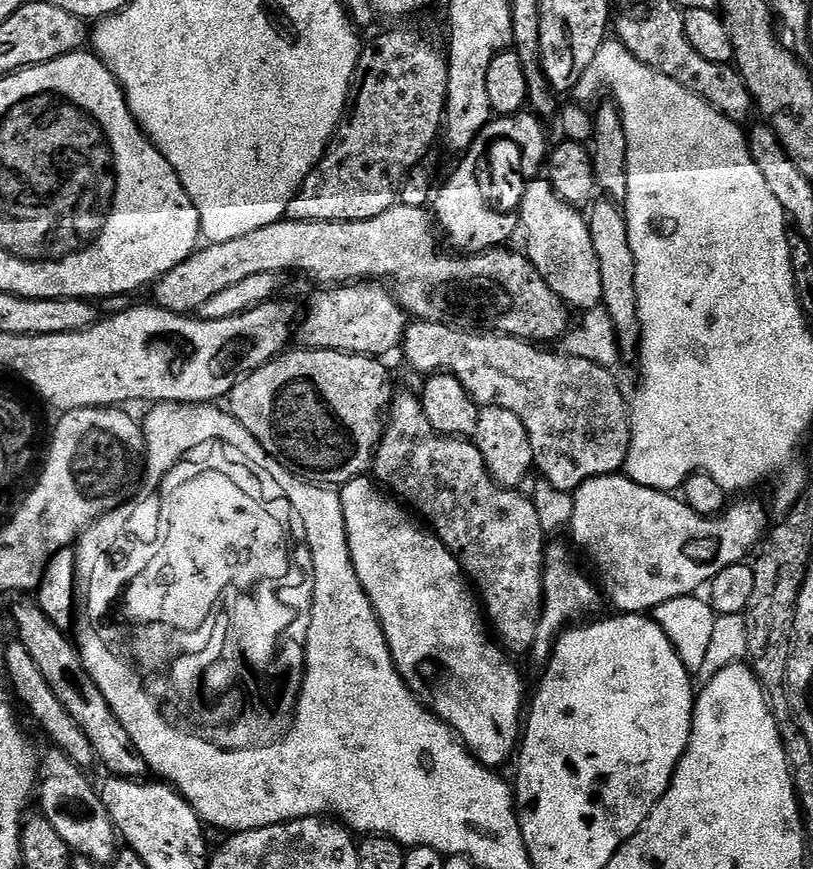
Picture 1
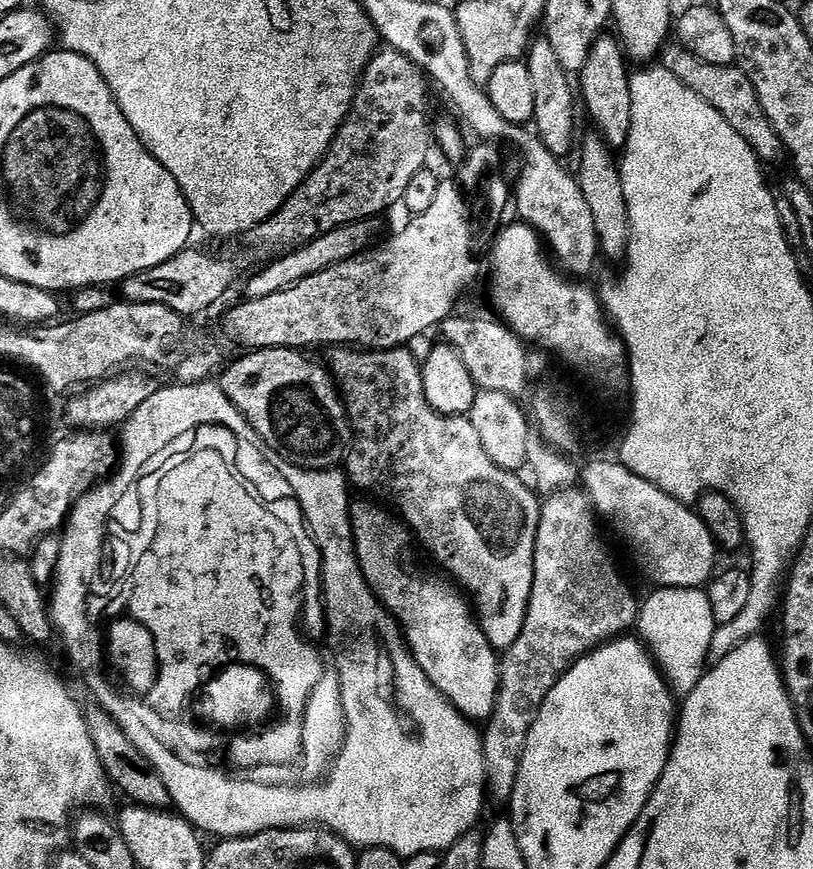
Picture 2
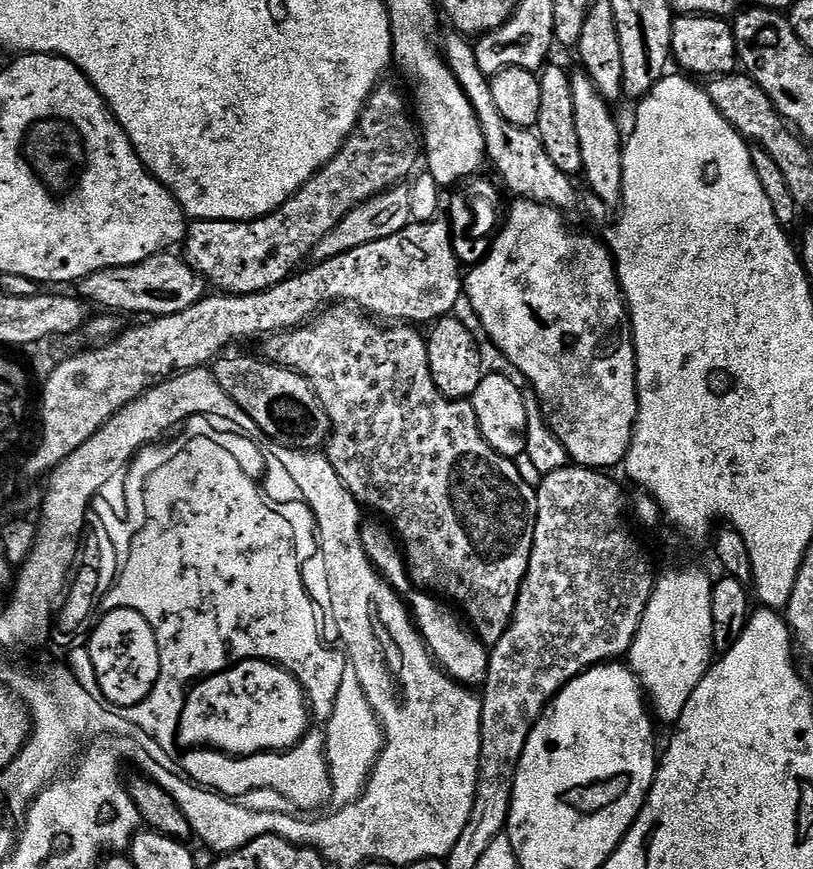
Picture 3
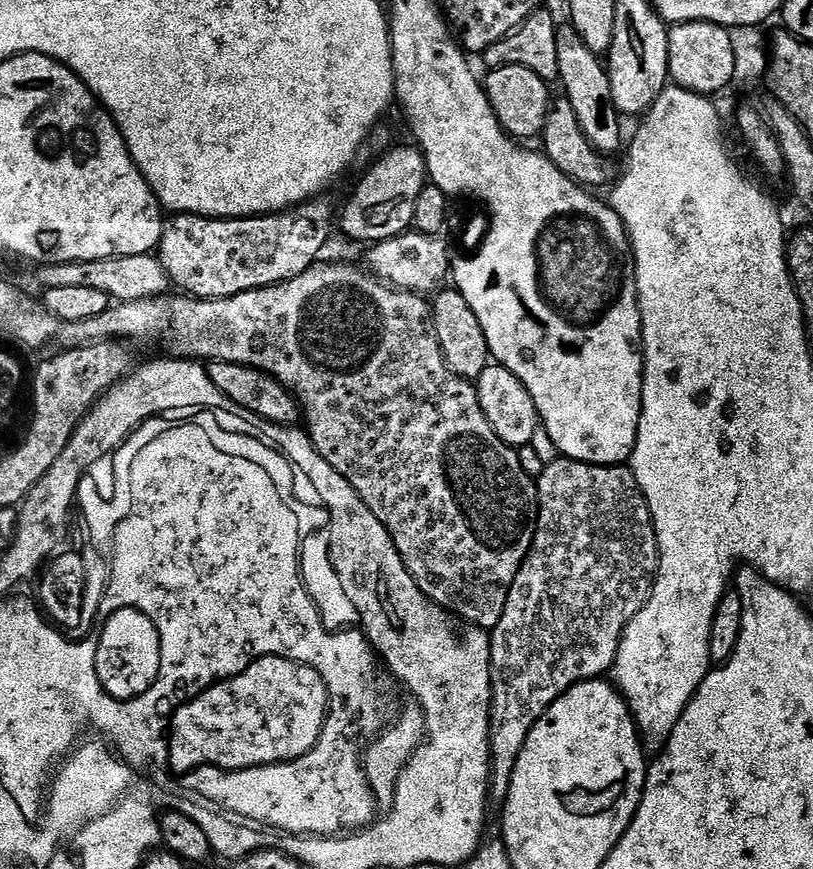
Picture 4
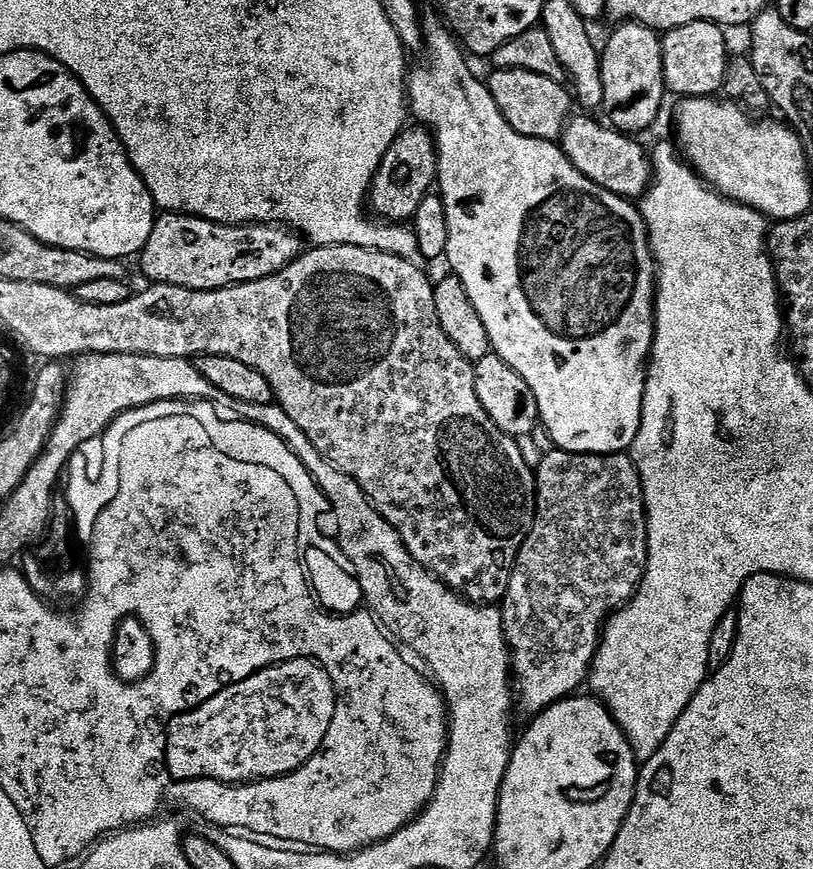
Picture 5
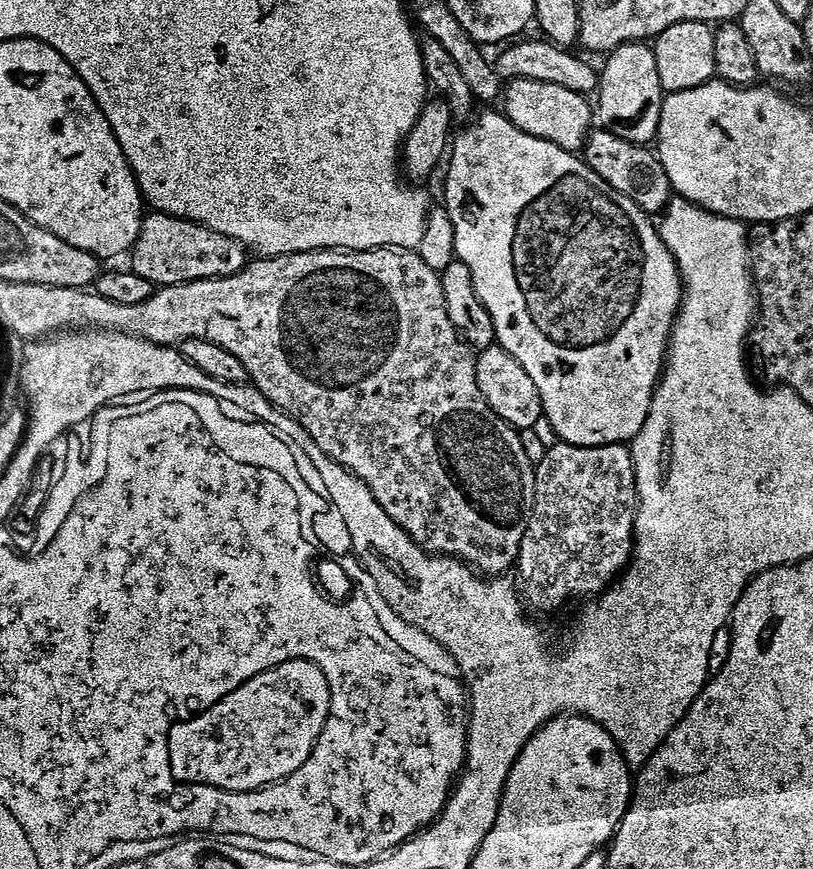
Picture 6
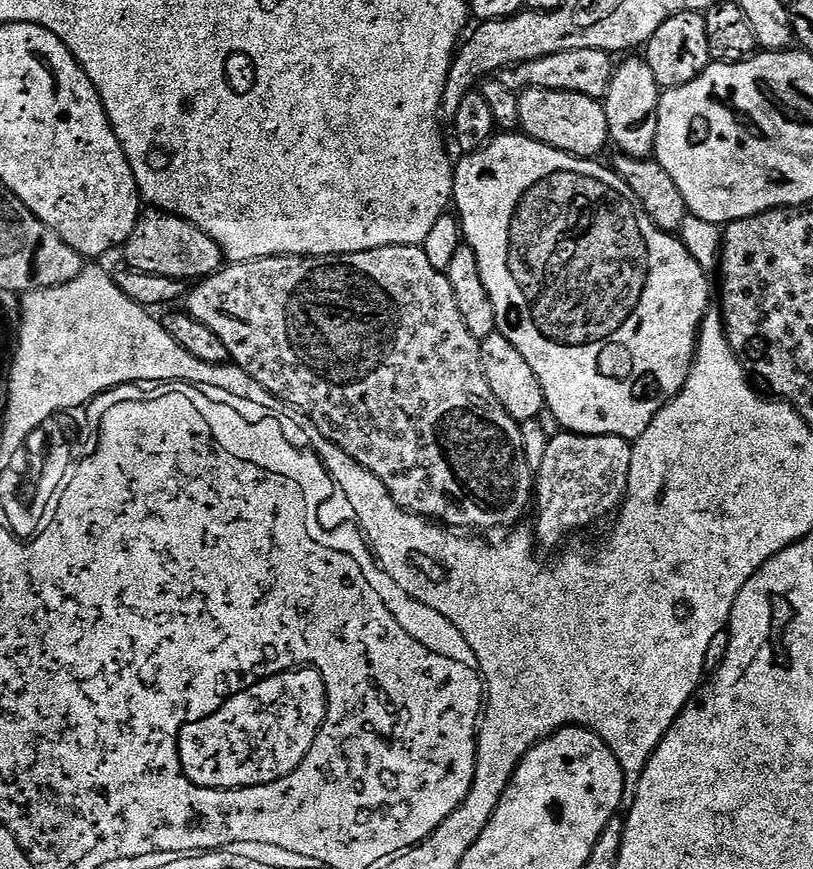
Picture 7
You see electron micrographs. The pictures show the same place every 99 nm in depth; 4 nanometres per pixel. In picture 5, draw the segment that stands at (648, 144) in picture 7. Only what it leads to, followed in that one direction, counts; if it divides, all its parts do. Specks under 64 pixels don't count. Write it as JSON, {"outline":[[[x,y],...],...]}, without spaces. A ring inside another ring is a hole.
{"outline":[[[624,22],[612,32],[608,45],[603,45],[600,57],[602,70],[602,86],[604,87],[603,115],[606,114],[607,123],[618,132],[625,134],[640,134],[644,132],[660,116],[660,107],[664,104],[666,89],[664,86],[664,71],[662,70],[662,40],[656,29],[648,28],[644,24]]]}

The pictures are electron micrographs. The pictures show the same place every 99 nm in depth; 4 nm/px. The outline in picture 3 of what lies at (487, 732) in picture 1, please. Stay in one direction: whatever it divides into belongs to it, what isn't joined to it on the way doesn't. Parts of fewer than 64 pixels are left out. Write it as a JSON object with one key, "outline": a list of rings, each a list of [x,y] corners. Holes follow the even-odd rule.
{"outline":[[[365,523],[360,529],[362,550],[366,550],[366,558],[370,558],[370,562],[384,577],[385,582],[395,592],[399,592],[401,597],[406,598],[412,619],[416,622],[416,628],[420,631],[424,644],[445,674],[465,686],[483,685],[484,679],[488,676],[489,649],[469,631],[465,621],[447,603],[441,602],[433,593],[414,590],[413,582],[408,576],[408,566],[404,563],[404,553],[391,527],[387,523],[379,523]]]}

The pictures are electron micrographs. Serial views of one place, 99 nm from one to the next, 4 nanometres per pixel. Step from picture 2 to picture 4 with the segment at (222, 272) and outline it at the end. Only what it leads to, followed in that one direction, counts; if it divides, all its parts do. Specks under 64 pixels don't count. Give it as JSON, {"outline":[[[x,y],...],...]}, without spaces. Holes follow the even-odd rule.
{"outline":[[[155,255],[115,256],[102,258],[94,262],[66,262],[49,264],[39,269],[41,285],[44,288],[54,286],[90,286],[93,290],[102,290],[109,301],[127,302],[129,300],[149,300],[152,296],[163,296],[169,291],[168,272],[162,270]]]}

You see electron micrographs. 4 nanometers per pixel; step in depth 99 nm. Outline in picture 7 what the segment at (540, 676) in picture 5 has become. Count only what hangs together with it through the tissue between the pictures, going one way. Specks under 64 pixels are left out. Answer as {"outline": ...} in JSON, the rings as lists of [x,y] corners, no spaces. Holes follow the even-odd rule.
{"outline":[[[563,430],[557,433],[549,439],[542,462],[534,472],[534,539],[541,549],[559,549],[571,532],[580,532],[608,515],[609,519],[623,504],[630,478],[629,441],[617,436],[583,436]]]}

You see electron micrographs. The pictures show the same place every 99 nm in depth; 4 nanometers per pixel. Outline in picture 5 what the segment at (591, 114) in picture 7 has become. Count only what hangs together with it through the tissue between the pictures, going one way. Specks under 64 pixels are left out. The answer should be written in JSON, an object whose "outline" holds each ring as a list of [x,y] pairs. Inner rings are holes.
{"outline":[[[501,68],[491,74],[493,76],[486,80],[490,94],[494,94],[494,102],[498,102],[502,118],[506,118],[506,122],[510,122],[518,134],[553,142],[563,137],[564,128],[574,112],[573,93],[564,84],[542,78],[542,74],[534,74],[530,70]]]}

